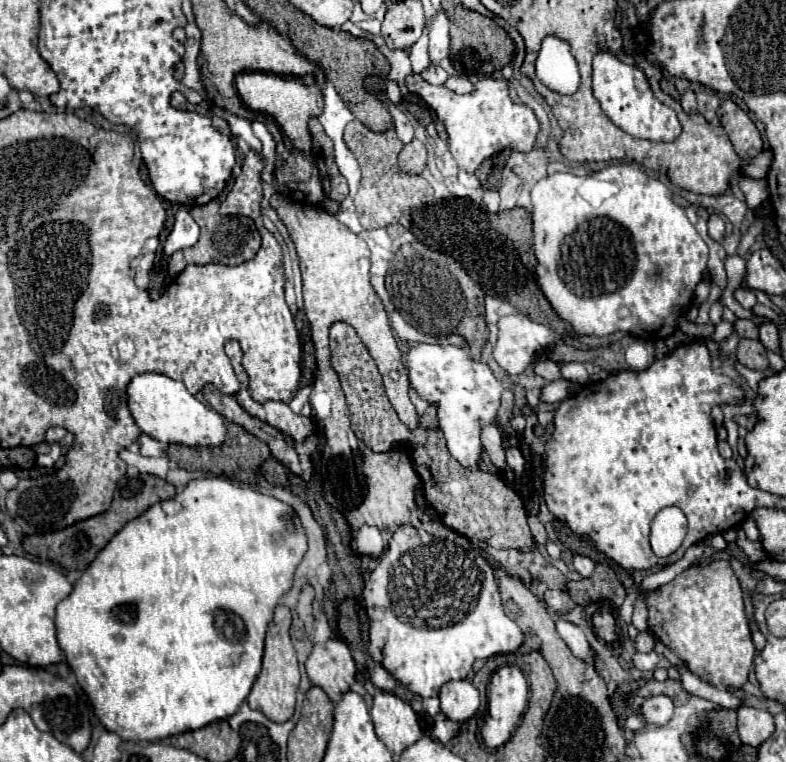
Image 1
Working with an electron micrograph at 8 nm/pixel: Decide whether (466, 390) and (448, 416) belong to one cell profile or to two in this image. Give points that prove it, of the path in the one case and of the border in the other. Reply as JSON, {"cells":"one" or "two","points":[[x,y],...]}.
{"cells":"one","points":[[453,401]]}

